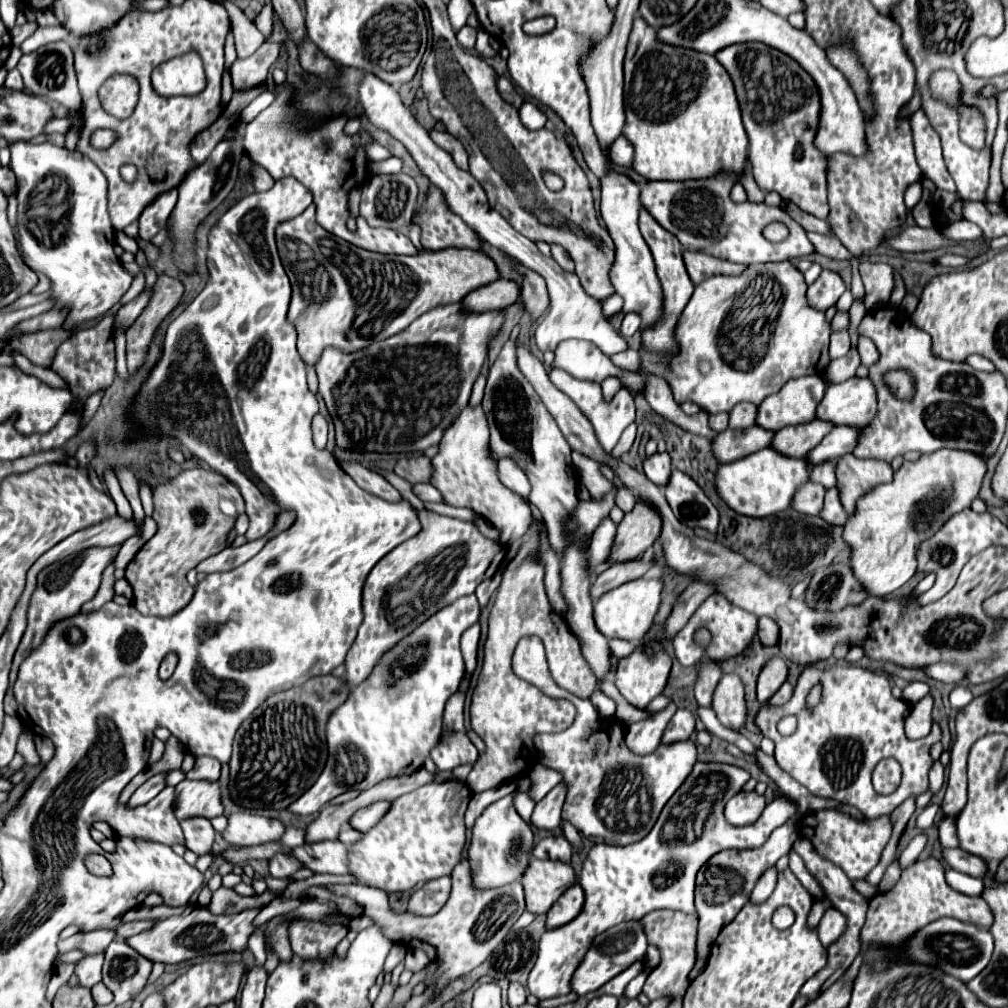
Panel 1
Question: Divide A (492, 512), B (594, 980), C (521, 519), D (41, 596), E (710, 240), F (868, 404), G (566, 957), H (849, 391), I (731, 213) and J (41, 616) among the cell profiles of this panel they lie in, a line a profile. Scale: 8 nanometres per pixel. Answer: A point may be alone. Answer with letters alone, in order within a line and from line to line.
A C
B
D J
E I
F H
G

